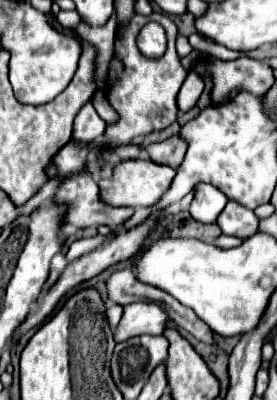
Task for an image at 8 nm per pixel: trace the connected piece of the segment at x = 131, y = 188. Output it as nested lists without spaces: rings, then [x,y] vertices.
[[[136,158],[136,160],[122,160],[112,168],[112,174],[102,178],[98,182],[100,186],[100,200],[104,200],[110,206],[152,206],[160,200],[160,196],[168,190],[168,184],[172,184],[172,178],[176,172],[172,172],[170,166],[160,166],[152,162],[150,158]]]

